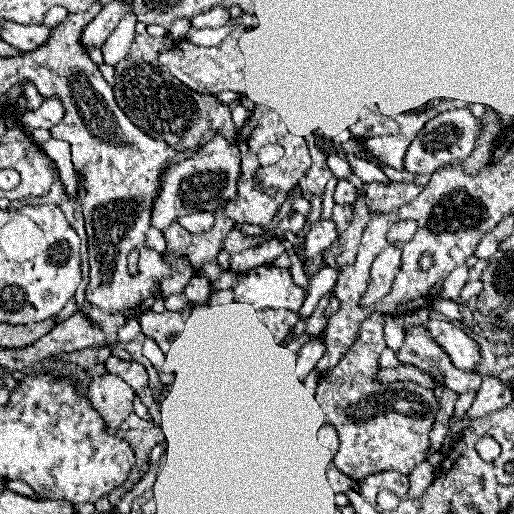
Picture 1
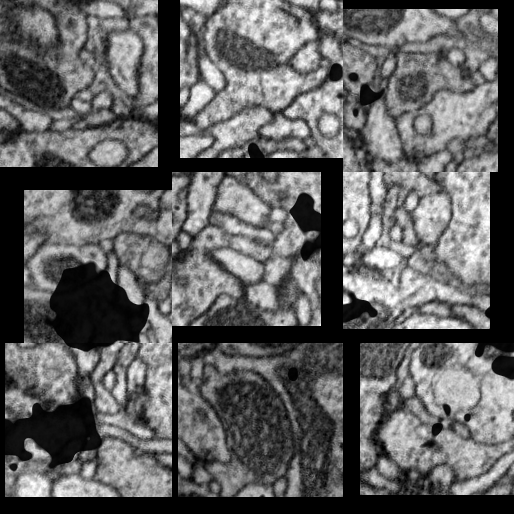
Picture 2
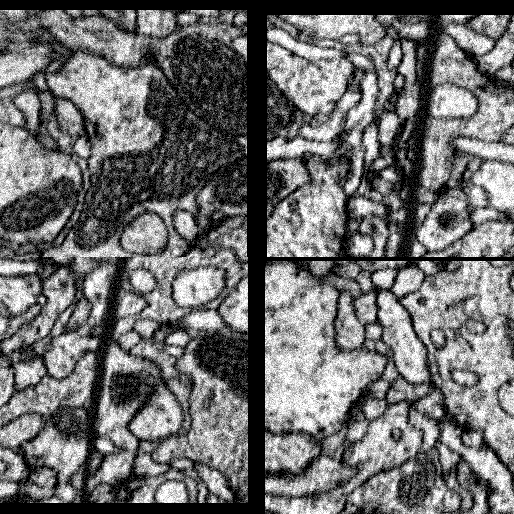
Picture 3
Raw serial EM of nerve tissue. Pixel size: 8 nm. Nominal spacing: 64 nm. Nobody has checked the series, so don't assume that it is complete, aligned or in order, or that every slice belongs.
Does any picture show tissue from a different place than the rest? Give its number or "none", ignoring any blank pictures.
none

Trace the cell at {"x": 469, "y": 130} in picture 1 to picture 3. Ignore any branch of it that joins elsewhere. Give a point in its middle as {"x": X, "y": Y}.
{"x": 445, "y": 224}

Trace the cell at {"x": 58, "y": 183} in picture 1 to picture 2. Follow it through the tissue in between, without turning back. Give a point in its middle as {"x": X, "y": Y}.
{"x": 414, "y": 405}

